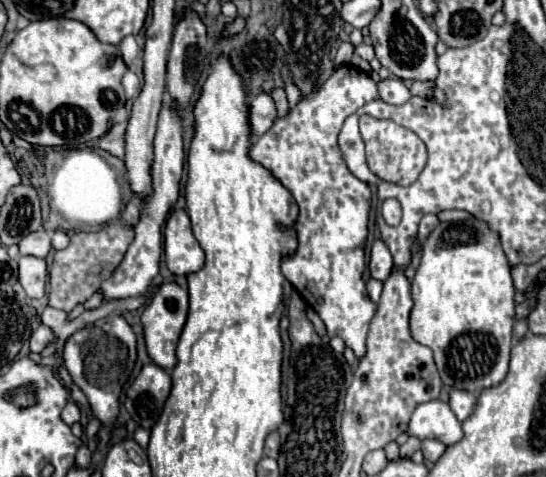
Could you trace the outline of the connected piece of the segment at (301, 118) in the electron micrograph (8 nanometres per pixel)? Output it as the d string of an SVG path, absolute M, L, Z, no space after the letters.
M339 65L335 73L319 87L315 87L307 97L303 97L285 117L275 119L273 127L253 141L249 151L251 159L261 163L263 167L271 169L273 175L289 187L297 205L299 205L299 221L295 225L299 235L299 247L295 255L283 261L283 275L293 283L299 295L311 305L327 327L329 337L341 337L347 347L355 351L357 357L365 355L365 335L369 329L369 321L377 311L377 303L373 303L365 291L365 239L367 239L367 225L369 225L369 203L371 203L371 189L367 183L359 181L345 165L337 137L341 131L343 121L363 107L369 101L379 99L377 83L353 65Z

